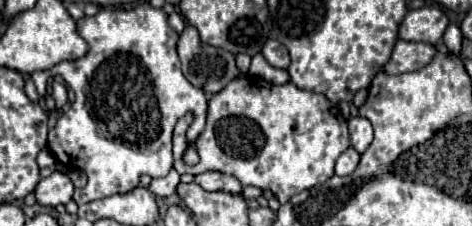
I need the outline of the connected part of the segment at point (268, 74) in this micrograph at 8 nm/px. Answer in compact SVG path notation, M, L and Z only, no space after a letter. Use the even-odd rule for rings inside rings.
M257 54L251 62L251 68L249 68L249 74L253 76L261 76L263 80L267 82L275 82L275 84L287 84L289 82L289 74L285 70L279 70L279 68L273 68L261 54Z

